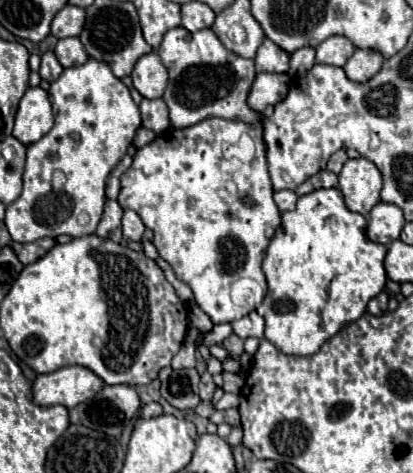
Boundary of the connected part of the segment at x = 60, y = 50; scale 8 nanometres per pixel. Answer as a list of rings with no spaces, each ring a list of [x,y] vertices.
[[[67,37],[67,39],[59,39],[55,45],[55,57],[59,59],[59,63],[63,67],[75,67],[75,65],[83,65],[89,55],[83,47],[83,43],[77,37]]]

